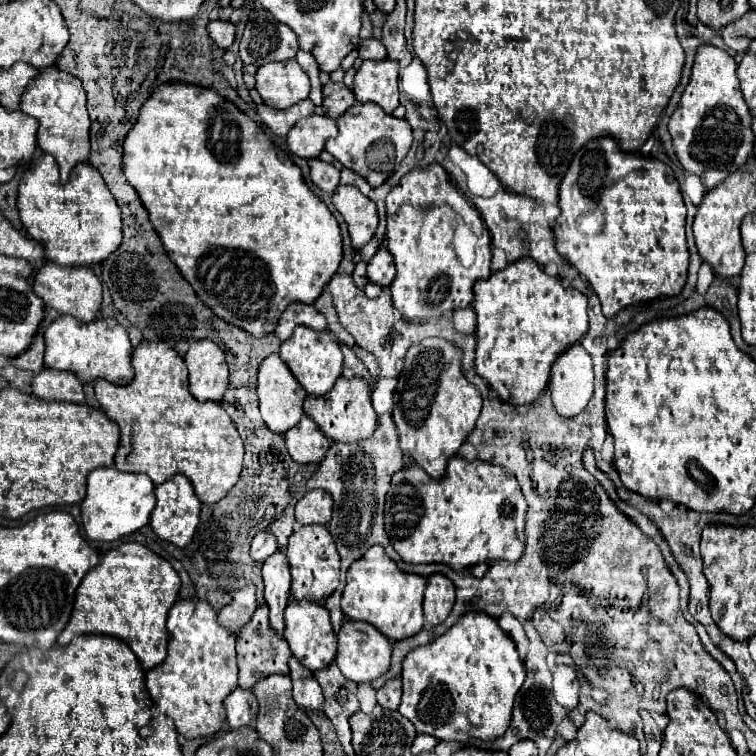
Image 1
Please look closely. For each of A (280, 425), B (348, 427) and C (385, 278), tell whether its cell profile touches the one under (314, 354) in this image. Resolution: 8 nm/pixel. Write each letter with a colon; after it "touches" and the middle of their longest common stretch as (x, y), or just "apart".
A: touches (292, 373)
B: touches (327, 392)
C: apart

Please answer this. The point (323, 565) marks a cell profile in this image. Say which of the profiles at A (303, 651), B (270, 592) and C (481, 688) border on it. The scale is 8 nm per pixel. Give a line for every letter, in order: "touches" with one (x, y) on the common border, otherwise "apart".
A: touches (306, 599)
B: touches (290, 574)
C: apart

